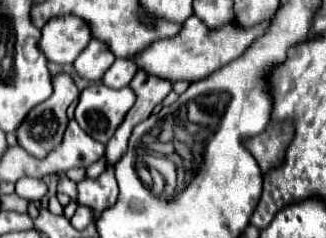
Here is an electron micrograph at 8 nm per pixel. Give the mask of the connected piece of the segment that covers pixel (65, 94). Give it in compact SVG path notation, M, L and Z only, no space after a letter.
M60 73L56 77L52 77L52 83L54 83L54 95L40 103L38 107L34 107L30 111L30 115L24 119L24 123L20 125L18 129L18 143L20 147L24 147L32 157L36 159L44 159L54 147L58 147L58 143L62 143L62 135L66 131L66 123L68 123L68 117L66 117L66 109L70 107L70 103L74 99L78 99L80 91L76 89L74 85L74 79L72 75L66 75L66 73Z

